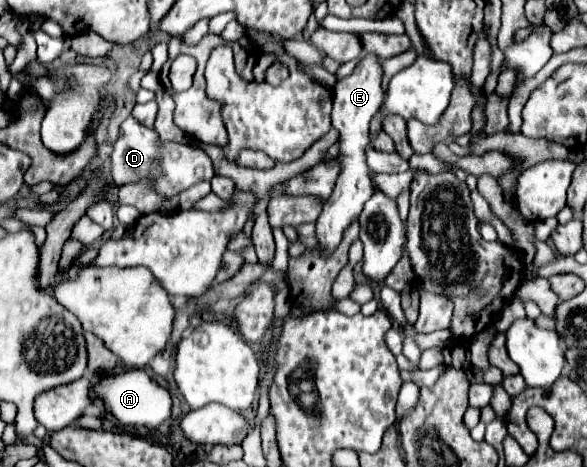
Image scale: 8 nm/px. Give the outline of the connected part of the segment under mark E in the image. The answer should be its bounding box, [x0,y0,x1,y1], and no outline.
[317,58,383,254]

